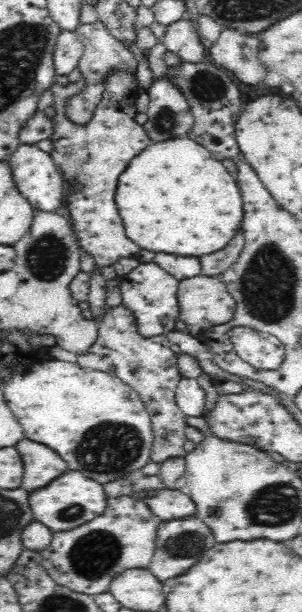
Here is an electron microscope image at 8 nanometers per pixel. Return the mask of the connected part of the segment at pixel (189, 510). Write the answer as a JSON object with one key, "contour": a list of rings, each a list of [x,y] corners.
{"contour":[[[161,489],[157,494],[147,498],[145,503],[160,518],[161,521],[175,521],[189,517],[195,517],[197,512],[196,504],[192,498],[175,489]]]}

